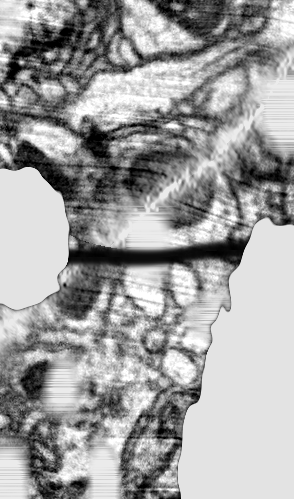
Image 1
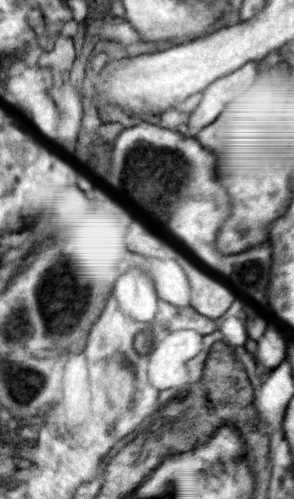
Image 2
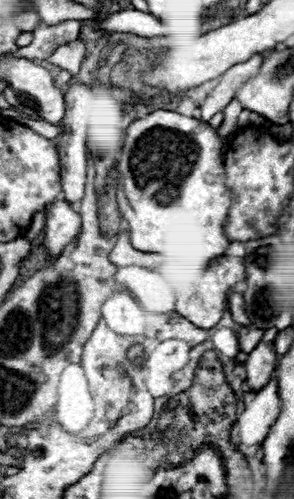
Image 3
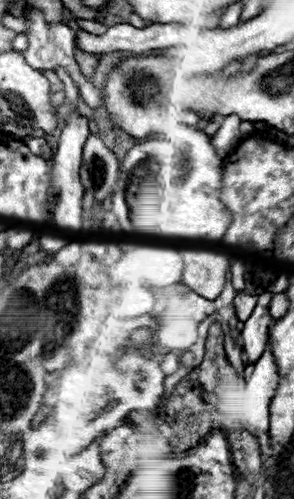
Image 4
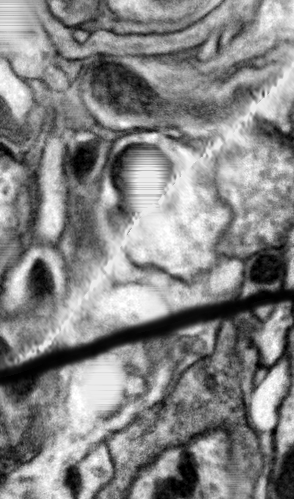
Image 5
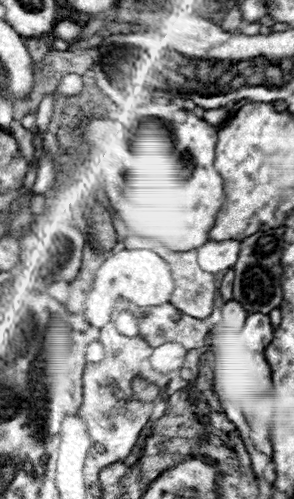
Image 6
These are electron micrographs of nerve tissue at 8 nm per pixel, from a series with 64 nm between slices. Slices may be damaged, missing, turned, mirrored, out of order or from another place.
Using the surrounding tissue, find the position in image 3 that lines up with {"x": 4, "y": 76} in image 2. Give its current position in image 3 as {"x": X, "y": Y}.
{"x": 6, "y": 75}

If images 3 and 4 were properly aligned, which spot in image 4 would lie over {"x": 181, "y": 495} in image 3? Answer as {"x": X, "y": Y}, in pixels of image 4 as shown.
{"x": 192, "y": 481}

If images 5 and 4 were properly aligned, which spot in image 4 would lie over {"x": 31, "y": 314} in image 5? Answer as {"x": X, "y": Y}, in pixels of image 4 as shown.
{"x": 60, "y": 264}

